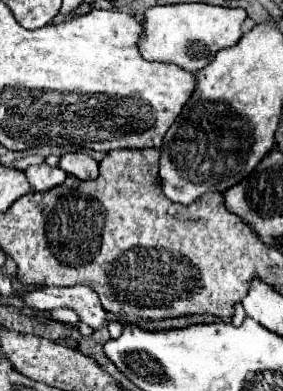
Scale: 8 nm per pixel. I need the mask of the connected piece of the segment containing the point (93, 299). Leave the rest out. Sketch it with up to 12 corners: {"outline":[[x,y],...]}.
{"outline":[[42,286],[26,304],[50,312],[74,308],[82,322],[108,322],[100,298],[88,286]]}

